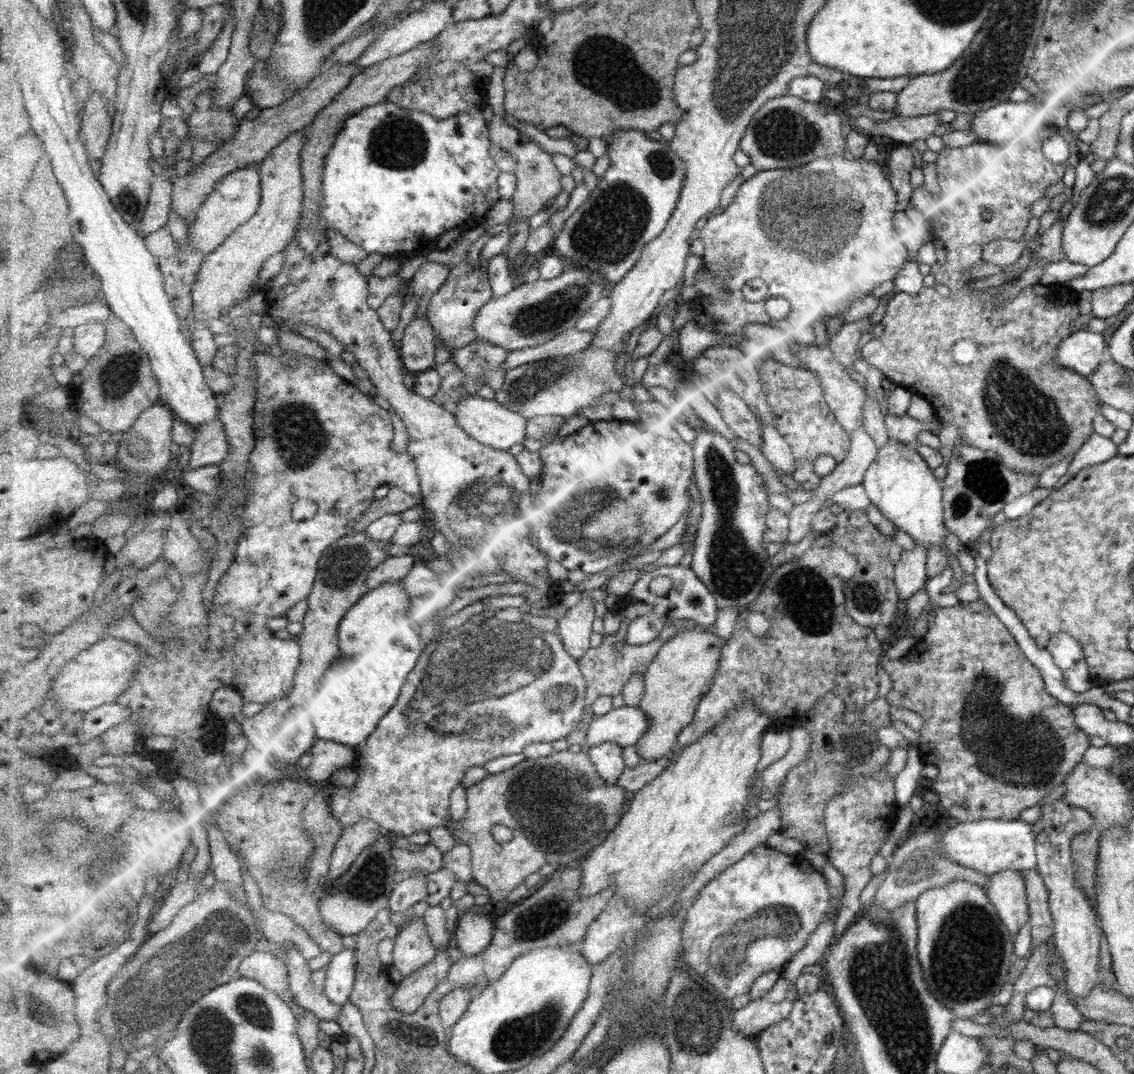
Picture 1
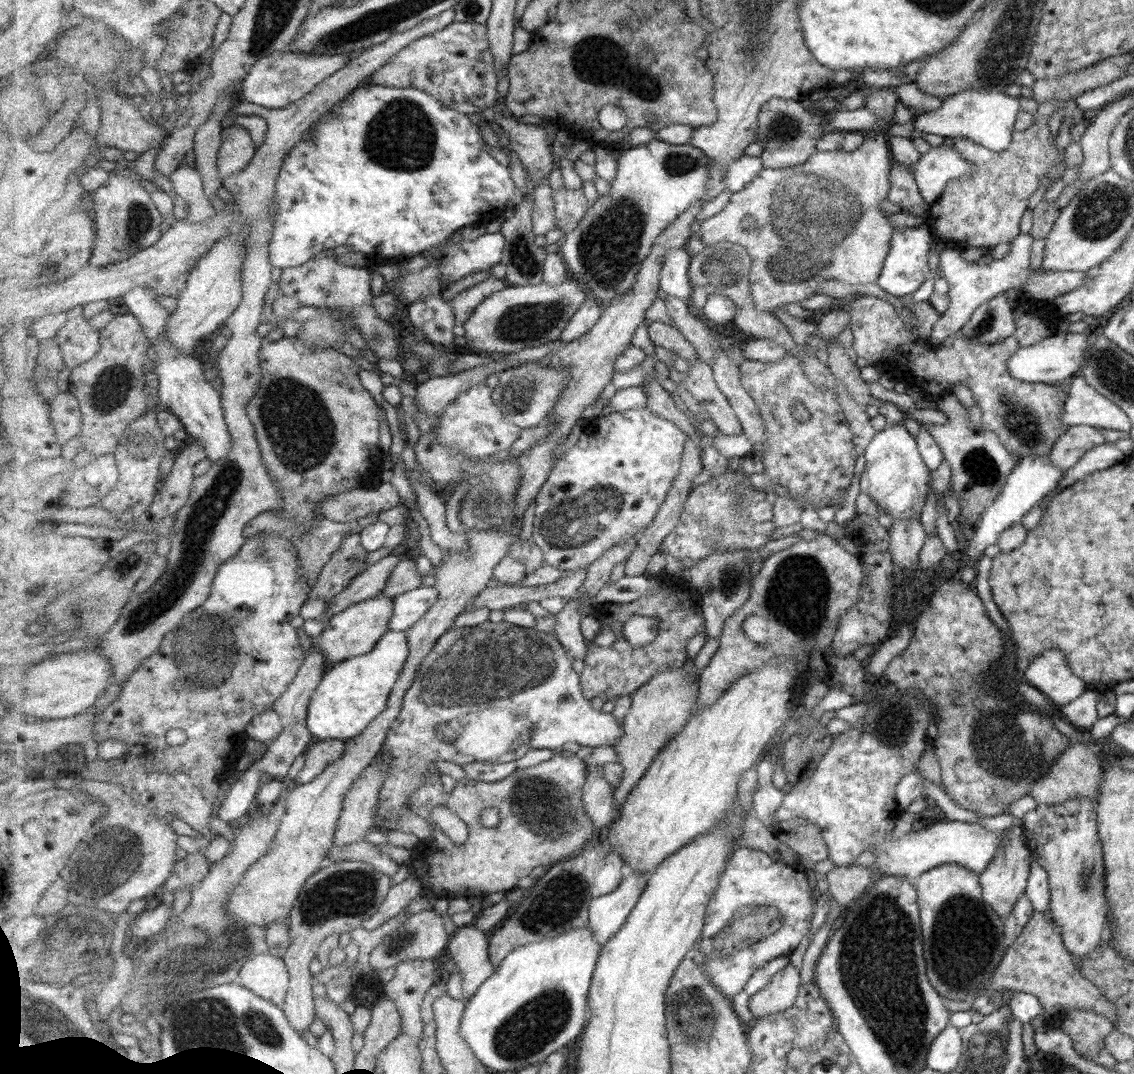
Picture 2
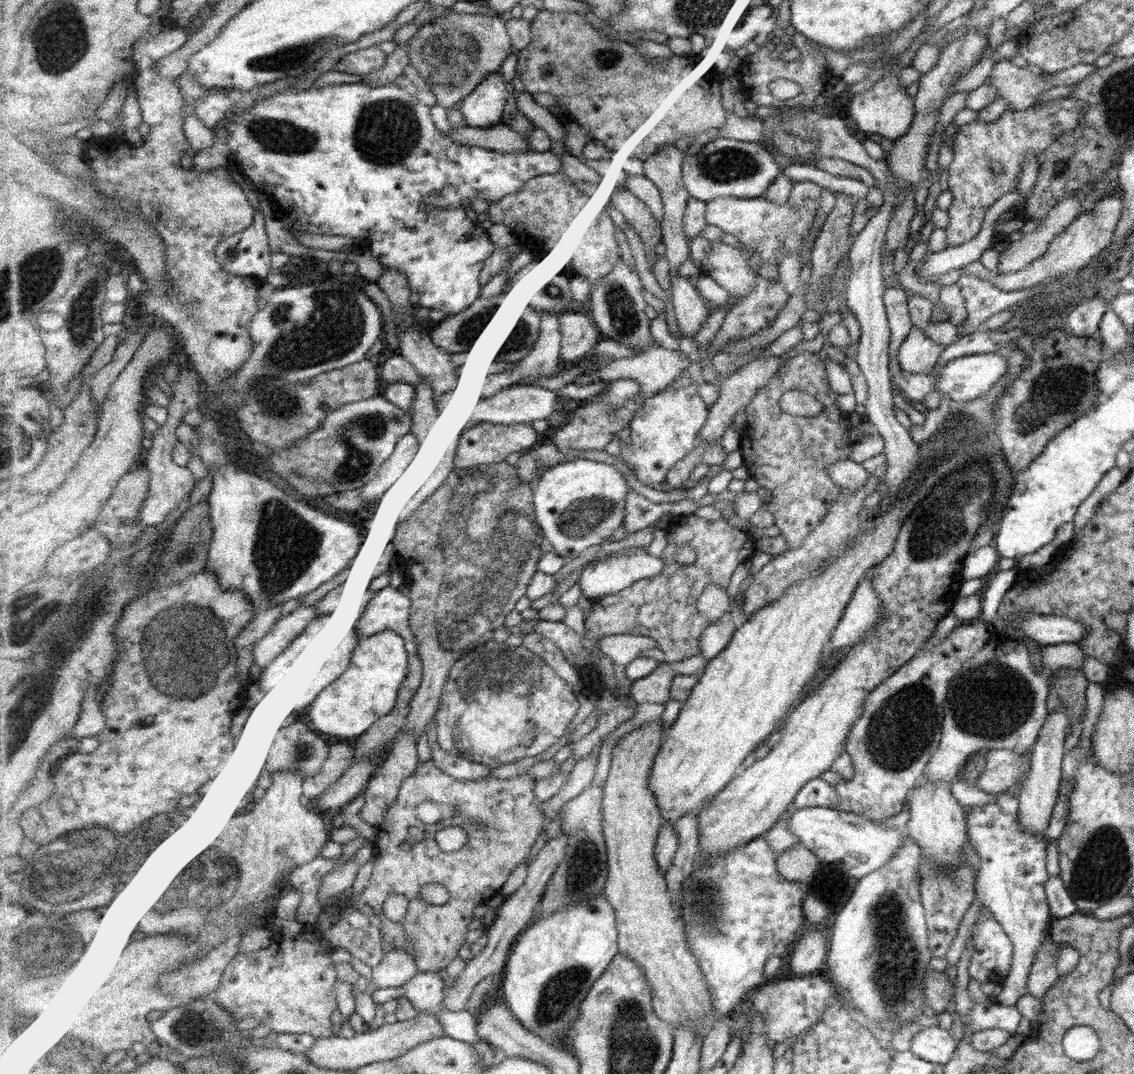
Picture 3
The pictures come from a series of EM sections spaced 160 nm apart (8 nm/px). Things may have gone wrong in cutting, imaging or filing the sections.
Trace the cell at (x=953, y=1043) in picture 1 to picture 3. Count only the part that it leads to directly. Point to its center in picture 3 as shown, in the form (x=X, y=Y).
(x=935, y=1046)

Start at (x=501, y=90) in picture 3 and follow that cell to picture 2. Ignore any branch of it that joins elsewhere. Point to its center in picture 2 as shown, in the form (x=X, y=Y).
(x=501, y=24)

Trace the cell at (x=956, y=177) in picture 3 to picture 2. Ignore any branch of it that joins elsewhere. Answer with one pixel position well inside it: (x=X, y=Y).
(x=983, y=210)

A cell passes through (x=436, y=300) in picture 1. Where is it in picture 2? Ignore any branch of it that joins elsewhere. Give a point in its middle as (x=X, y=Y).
(x=465, y=303)

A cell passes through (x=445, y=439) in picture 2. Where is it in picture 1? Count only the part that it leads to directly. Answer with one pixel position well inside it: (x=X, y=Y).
(x=486, y=420)

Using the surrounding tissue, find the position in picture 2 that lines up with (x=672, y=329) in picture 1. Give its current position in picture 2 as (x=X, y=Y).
(x=676, y=326)

